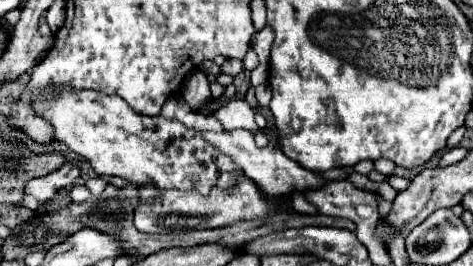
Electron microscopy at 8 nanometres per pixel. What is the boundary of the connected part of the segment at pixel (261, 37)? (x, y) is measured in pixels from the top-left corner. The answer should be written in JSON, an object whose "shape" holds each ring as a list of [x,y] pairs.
{"shape":[[[265,27],[263,31],[257,31],[255,37],[253,37],[253,49],[257,51],[259,55],[259,61],[261,63],[269,63],[269,53],[271,53],[271,45],[273,45],[273,29],[271,27]]]}

